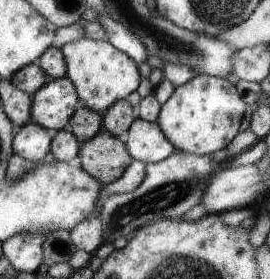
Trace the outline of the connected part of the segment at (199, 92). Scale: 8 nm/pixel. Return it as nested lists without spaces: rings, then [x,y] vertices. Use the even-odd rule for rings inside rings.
[[[196,75],[191,81],[176,86],[171,97],[161,106],[156,122],[167,139],[175,144],[176,150],[212,156],[235,139],[247,107],[235,85],[227,78]]]

